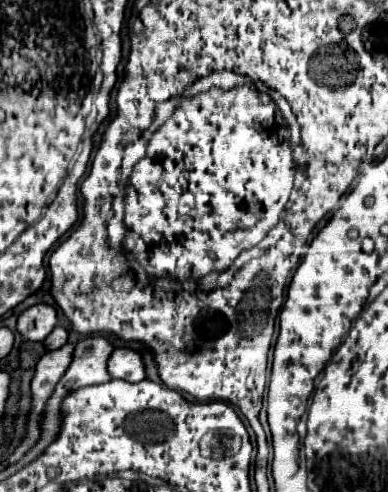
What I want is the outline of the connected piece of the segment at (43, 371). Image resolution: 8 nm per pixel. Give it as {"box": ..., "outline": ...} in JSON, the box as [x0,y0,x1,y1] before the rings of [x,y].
{"box":[13,343,73,459],"outline":[[[73,343],[63,345],[61,349],[55,351],[47,351],[35,369],[35,377],[31,381],[31,391],[33,391],[33,413],[29,419],[29,433],[25,437],[25,441],[19,445],[17,453],[13,455],[13,459],[21,459],[41,437],[41,419],[45,413],[45,405],[47,399],[53,395],[55,385],[59,383],[61,375],[65,375],[65,369],[71,365],[73,361]]]}

